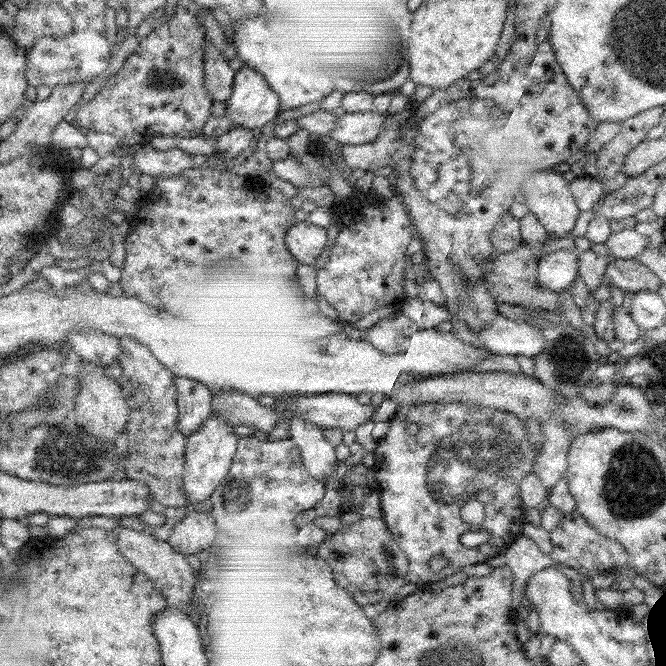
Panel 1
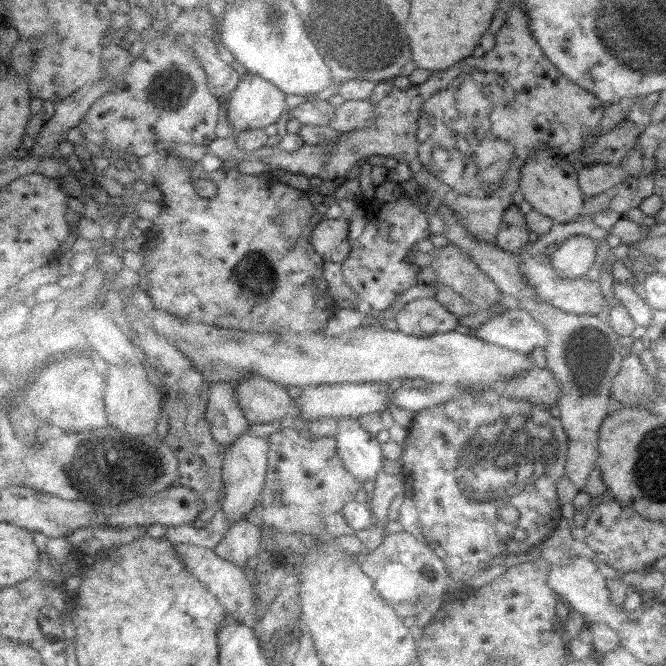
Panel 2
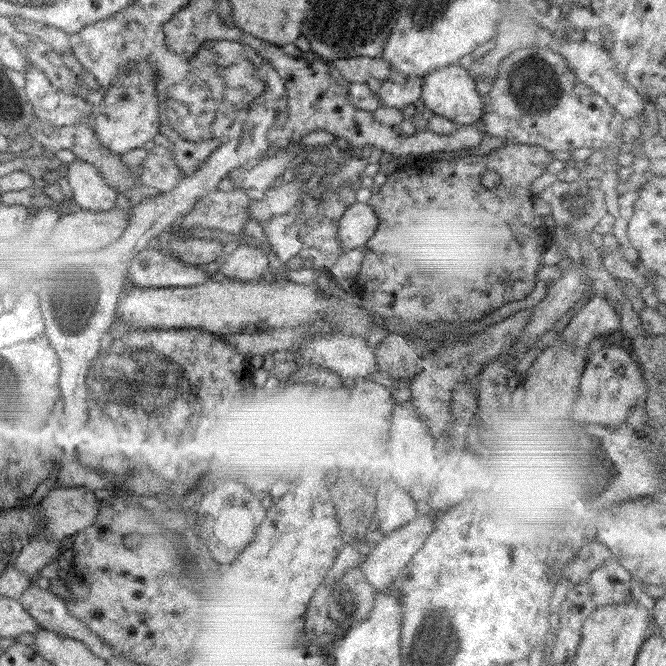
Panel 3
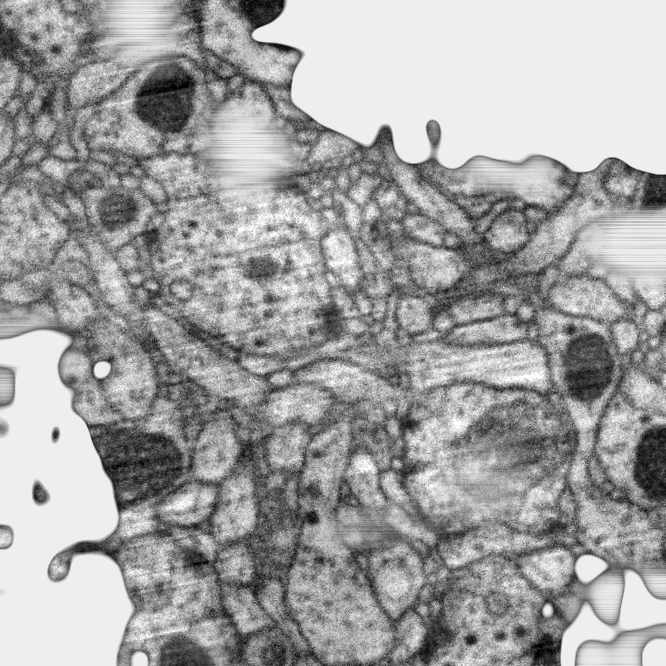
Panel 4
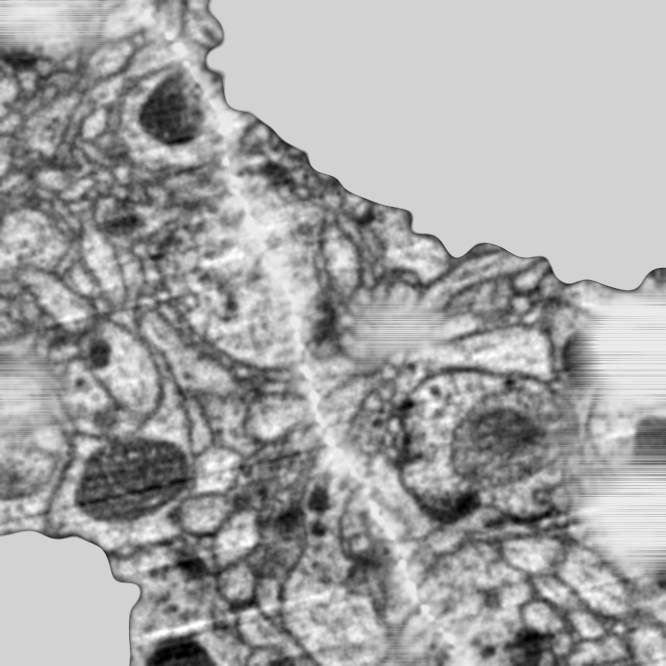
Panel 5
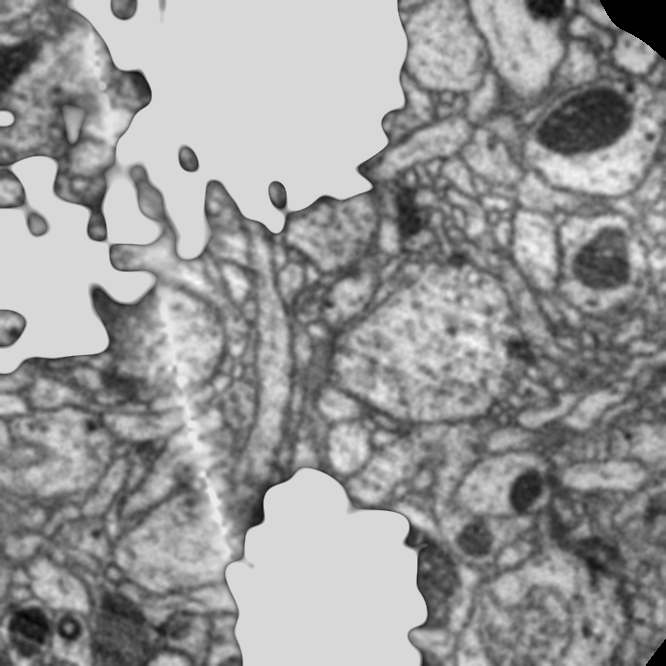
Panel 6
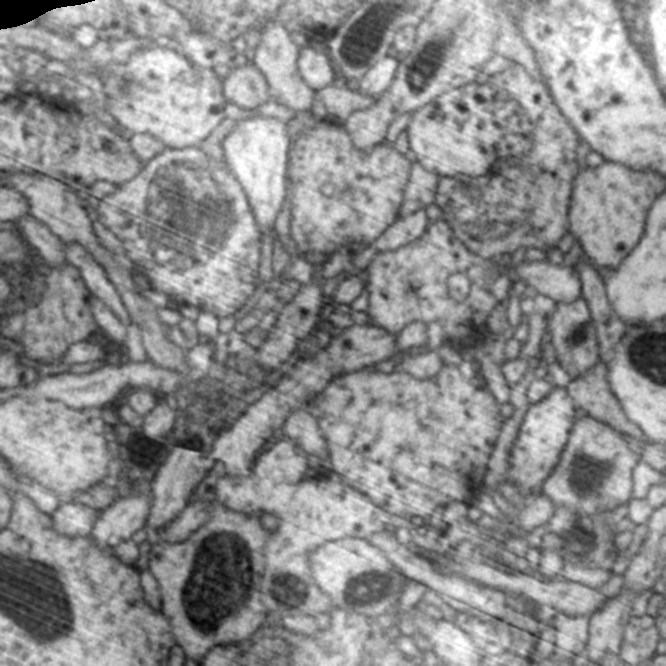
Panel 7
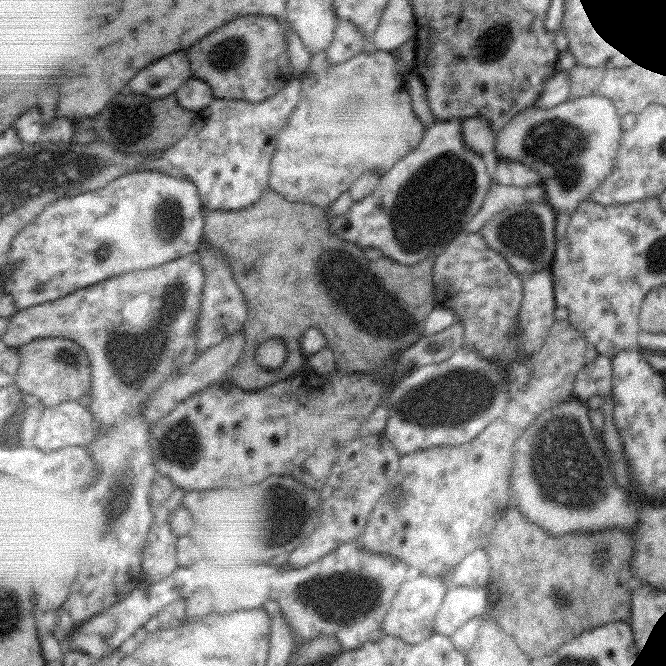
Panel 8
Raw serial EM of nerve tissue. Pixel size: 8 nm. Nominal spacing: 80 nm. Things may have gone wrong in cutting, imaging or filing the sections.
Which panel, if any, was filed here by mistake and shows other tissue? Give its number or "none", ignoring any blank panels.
8

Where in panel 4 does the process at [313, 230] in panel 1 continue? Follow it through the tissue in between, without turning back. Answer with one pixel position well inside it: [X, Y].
[341, 255]

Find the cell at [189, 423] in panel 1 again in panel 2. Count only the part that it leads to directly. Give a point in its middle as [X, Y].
[227, 419]

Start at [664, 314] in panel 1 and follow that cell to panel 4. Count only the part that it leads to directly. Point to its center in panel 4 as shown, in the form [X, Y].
[654, 292]

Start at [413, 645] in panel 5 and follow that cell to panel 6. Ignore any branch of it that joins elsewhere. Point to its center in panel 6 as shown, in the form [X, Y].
[95, 506]

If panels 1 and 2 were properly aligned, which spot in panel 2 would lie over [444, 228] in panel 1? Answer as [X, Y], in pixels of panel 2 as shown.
[463, 207]

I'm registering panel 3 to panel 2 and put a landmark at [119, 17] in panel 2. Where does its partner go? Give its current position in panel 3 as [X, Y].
[588, 12]

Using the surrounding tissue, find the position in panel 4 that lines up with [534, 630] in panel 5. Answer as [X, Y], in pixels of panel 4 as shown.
[539, 640]

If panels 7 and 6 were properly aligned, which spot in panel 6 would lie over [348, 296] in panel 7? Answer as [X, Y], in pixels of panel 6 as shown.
[298, 278]

